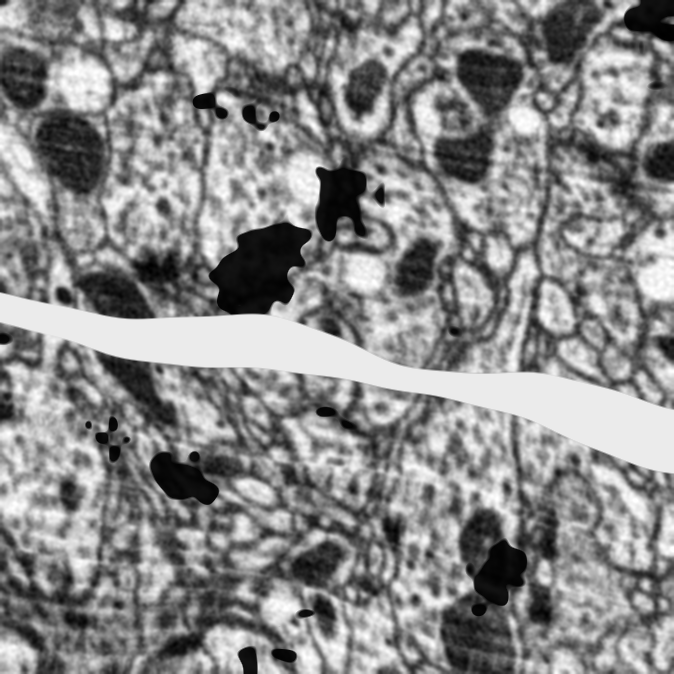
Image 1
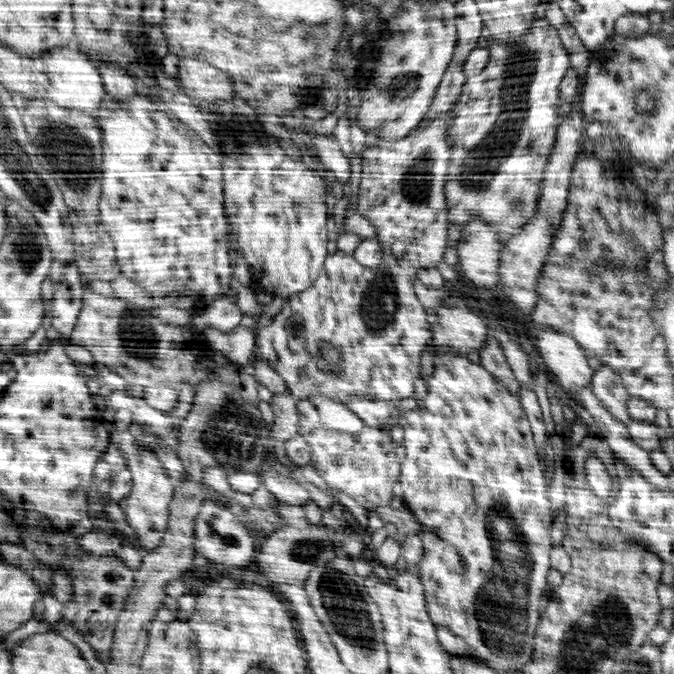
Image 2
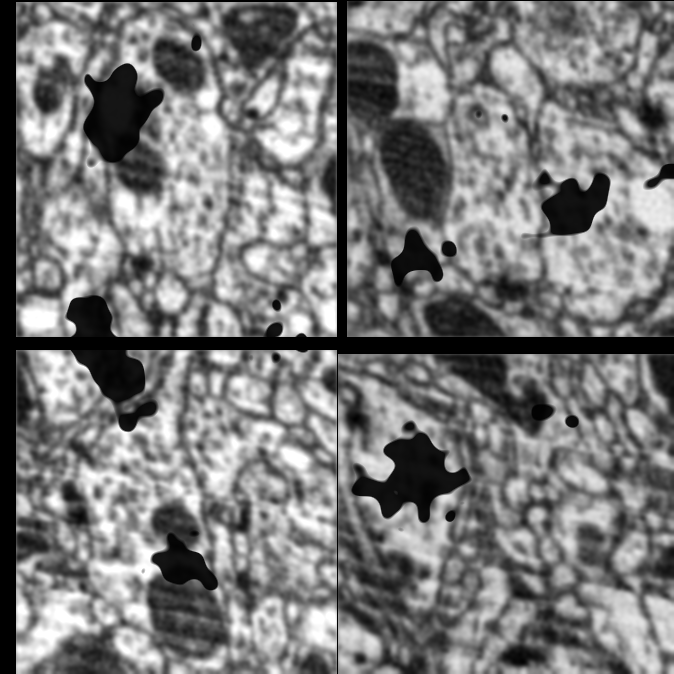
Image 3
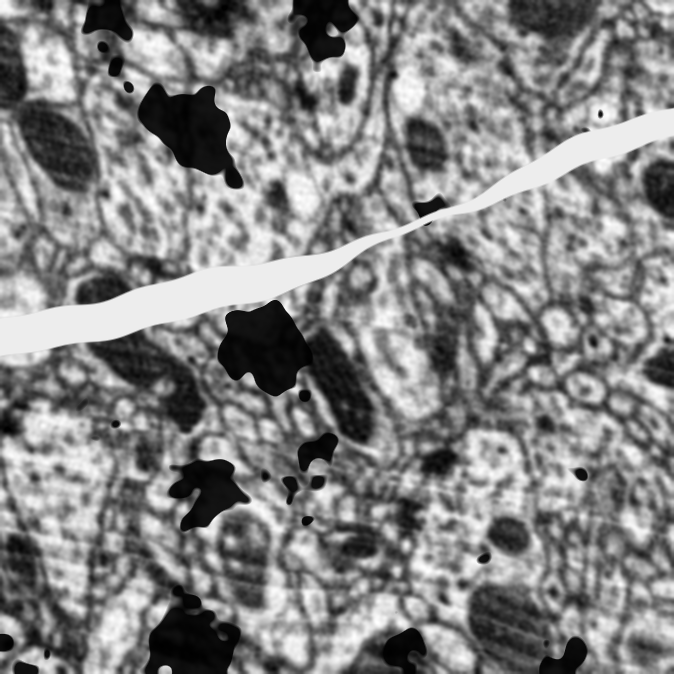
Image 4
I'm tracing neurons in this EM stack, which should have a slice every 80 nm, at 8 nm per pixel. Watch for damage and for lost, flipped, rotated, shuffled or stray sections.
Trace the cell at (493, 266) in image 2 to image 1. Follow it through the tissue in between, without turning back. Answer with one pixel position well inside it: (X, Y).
(499, 256)

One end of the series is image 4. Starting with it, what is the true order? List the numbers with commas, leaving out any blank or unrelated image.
4, 3, 1, 2

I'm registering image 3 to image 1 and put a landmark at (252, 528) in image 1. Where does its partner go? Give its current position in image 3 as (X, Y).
(593, 533)

